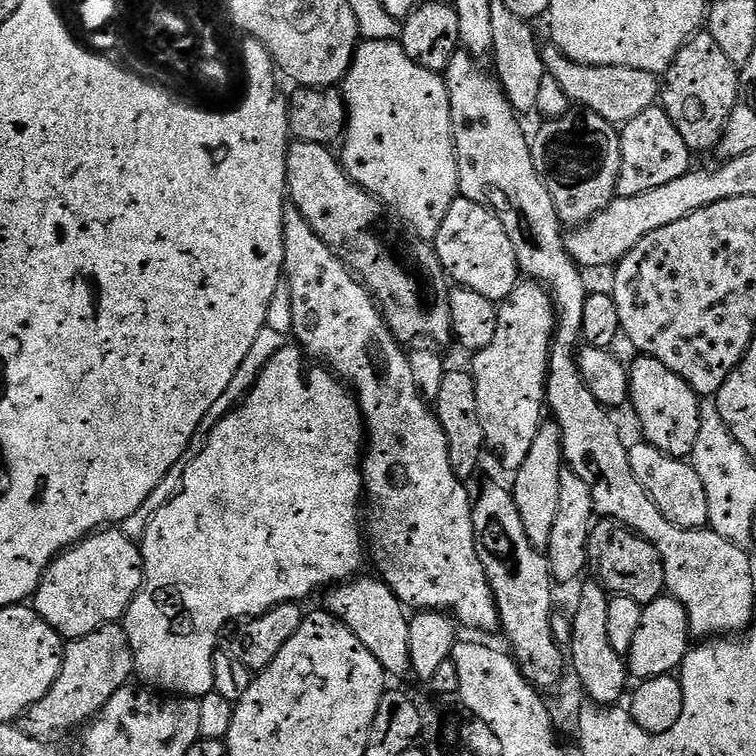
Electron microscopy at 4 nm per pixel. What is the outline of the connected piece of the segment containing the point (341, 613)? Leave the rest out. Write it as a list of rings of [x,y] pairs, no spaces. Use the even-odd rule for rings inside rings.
[[[353,578],[335,585],[327,593],[327,596],[329,595],[328,604],[326,604],[327,611],[331,612],[336,619],[341,620],[355,634],[358,642],[362,642],[362,646],[366,646],[366,650],[370,650],[370,654],[378,658],[378,662],[389,677],[404,675],[407,677],[412,671],[409,613],[383,580],[360,579]]]

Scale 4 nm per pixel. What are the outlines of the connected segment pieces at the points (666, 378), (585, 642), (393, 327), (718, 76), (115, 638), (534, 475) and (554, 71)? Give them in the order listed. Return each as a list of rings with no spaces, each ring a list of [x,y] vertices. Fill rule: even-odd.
[[[637,355],[628,368],[630,408],[636,411],[636,420],[644,431],[643,439],[662,454],[683,460],[691,457],[694,442],[698,442],[701,397],[674,370],[662,366],[658,358]]]
[[[591,582],[580,592],[580,601],[576,604],[576,613],[572,616],[572,656],[570,652],[570,668],[576,671],[580,684],[589,701],[601,706],[616,706],[629,691],[628,680],[630,673],[625,657],[610,646],[608,633],[610,599],[609,593],[603,584]],[[628,688],[628,689],[627,689]]]
[[[293,139],[291,143],[288,145],[288,161],[286,162],[286,182],[288,183],[288,200],[290,201],[291,207],[296,208],[302,214],[302,218],[306,218],[306,222],[310,222],[310,226],[312,227],[312,233],[316,235],[319,240],[322,242],[326,242],[326,246],[331,248],[333,252],[336,253],[336,257],[341,260],[345,264],[349,270],[354,273],[361,284],[364,285],[365,288],[368,289],[369,292],[372,293],[373,300],[376,301],[380,306],[380,312],[384,315],[384,320],[388,324],[388,328],[396,335],[396,339],[401,342],[409,342],[408,340],[416,340],[412,342],[420,342],[423,336],[433,336],[434,339],[437,340],[435,343],[437,345],[444,344],[447,340],[451,341],[453,339],[452,334],[452,318],[450,316],[450,298],[448,297],[448,293],[450,291],[449,281],[446,279],[444,274],[444,268],[440,265],[440,260],[436,256],[436,249],[433,247],[431,243],[428,242],[416,242],[416,245],[412,248],[412,256],[416,259],[416,264],[420,267],[420,284],[415,280],[414,277],[411,276],[410,273],[407,272],[406,269],[403,268],[402,265],[399,264],[398,261],[392,257],[392,252],[387,248],[386,245],[383,244],[380,240],[372,240],[368,244],[368,236],[367,232],[371,230],[372,227],[375,226],[376,223],[380,220],[380,215],[386,212],[386,209],[383,204],[380,203],[379,200],[376,199],[375,196],[369,194],[365,188],[362,186],[358,186],[355,184],[352,179],[344,173],[344,166],[340,163],[337,153],[333,149],[329,147],[327,144],[319,144],[318,142],[302,142],[301,140]]]
[[[706,30],[697,32],[687,40],[662,76],[663,110],[670,122],[678,126],[682,142],[686,142],[694,154],[711,153],[719,144],[738,97],[740,73],[737,65],[726,58],[726,53]]]
[[[119,623],[107,624],[98,631],[86,634],[77,640],[68,640],[64,646],[64,662],[54,686],[46,694],[46,698],[39,700],[34,707],[29,708],[18,721],[18,726],[30,738],[52,742],[55,736],[60,736],[63,732],[68,732],[71,728],[76,728],[79,724],[87,725],[89,721],[100,715],[100,711],[129,683],[128,679],[133,679],[136,663],[132,657],[132,647],[130,638],[126,630]]]
[[[555,422],[541,423],[534,442],[530,445],[530,454],[526,462],[514,474],[516,480],[510,484],[518,514],[522,514],[522,524],[526,526],[526,536],[536,548],[547,549],[550,533],[554,530],[554,518],[558,518],[558,494],[562,490],[562,474],[566,471],[562,430]]]
[[[553,44],[545,45],[541,56],[547,75],[558,80],[569,101],[590,109],[614,125],[627,124],[644,110],[655,107],[659,99],[660,80],[653,72],[634,70],[633,67],[590,67],[588,64],[574,63]]]

